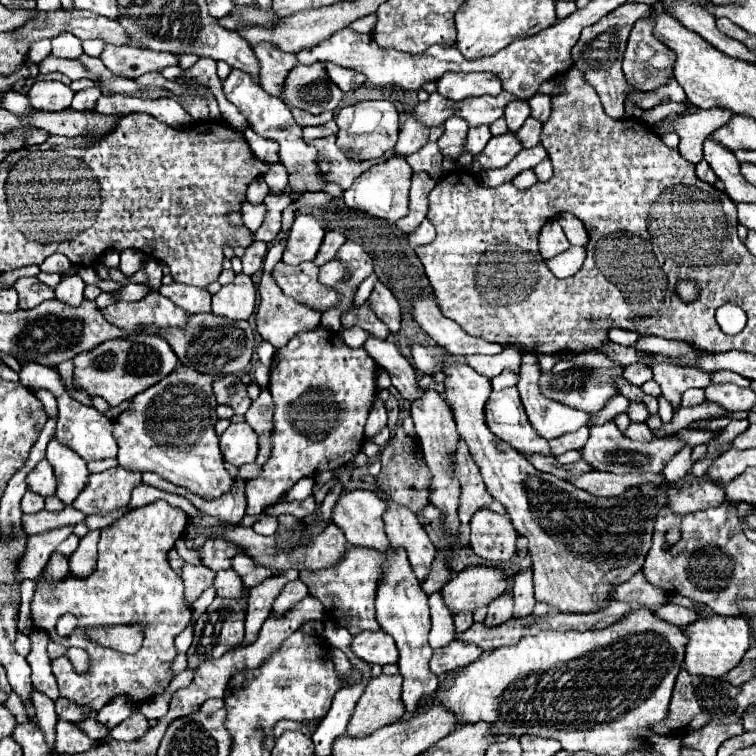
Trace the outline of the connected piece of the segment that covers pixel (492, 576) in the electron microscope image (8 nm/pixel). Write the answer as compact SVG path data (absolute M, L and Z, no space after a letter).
M469 566L441 588L441 596L451 612L475 612L505 590L507 580L503 570L491 566Z

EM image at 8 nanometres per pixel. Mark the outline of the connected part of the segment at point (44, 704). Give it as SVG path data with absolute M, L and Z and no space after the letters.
M33 692L31 694L31 704L35 710L35 722L39 724L39 728L43 728L45 732L45 740L51 744L53 748L53 740L55 740L55 724L57 724L57 714L55 714L55 702L45 696L43 692Z

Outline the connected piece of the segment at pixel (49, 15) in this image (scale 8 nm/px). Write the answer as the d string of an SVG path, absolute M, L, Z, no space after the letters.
M57 10L57 12L39 12L23 28L19 36L29 42L39 38L53 38L59 32L71 32L77 38L103 38L109 44L125 44L127 36L123 28L105 16L97 16L87 10Z

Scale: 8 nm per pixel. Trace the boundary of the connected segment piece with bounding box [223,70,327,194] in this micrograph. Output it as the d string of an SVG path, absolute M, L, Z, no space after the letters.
M231 70L231 74L223 80L223 92L229 102L233 102L239 112L247 118L249 126L263 138L275 140L279 144L279 162L289 172L289 190L293 194L305 194L305 192L321 192L327 186L327 180L323 180L323 174L317 166L317 148L307 144L301 136L301 126L295 124L291 110L275 96L263 92L261 84L253 80L253 76L247 76L243 70Z

